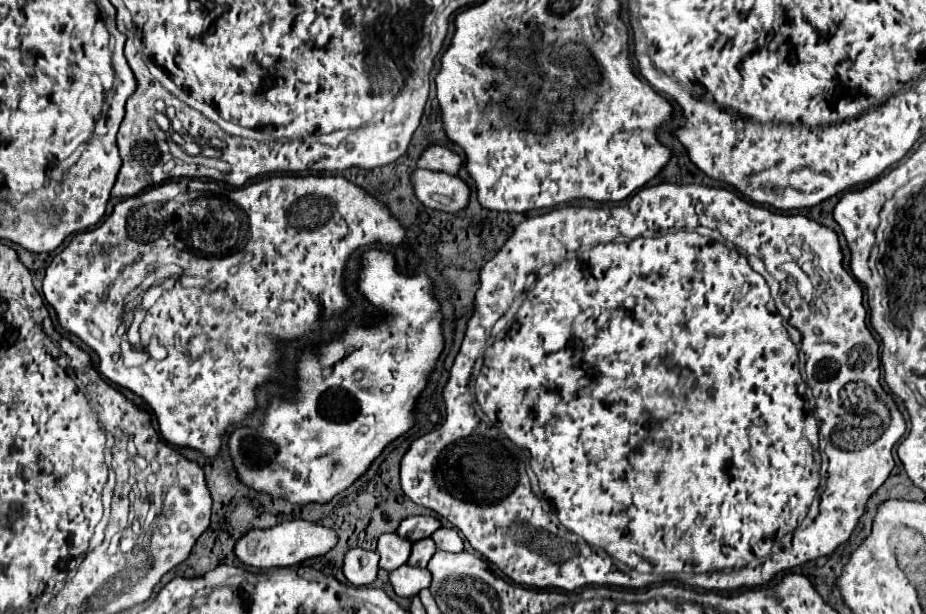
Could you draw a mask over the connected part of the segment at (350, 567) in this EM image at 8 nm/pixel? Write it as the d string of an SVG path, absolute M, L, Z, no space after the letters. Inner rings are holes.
M361 547L351 549L345 553L345 559L343 559L343 575L355 587L369 585L377 577L377 571L379 571L377 563L379 563L379 555L375 551L367 551Z

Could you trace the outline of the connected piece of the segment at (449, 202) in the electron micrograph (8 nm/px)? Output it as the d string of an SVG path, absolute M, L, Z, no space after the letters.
M415 169L411 173L411 185L417 199L429 209L455 213L465 209L469 203L467 183L449 173Z

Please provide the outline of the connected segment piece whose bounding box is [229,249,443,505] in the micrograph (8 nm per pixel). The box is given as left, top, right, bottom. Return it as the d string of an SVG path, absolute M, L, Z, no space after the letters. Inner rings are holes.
M371 249L363 255L363 269L361 269L361 275L359 275L359 291L369 299L369 303L385 313L389 313L389 317L373 327L361 327L361 325L349 325L345 335L341 337L335 337L331 339L329 343L323 343L319 351L305 351L303 357L299 359L297 363L297 375L299 375L299 389L295 393L295 397L289 397L289 399L273 399L269 409L267 409L267 415L265 415L265 423L257 429L253 427L237 427L233 433L231 433L231 439L229 439L229 449L231 449L231 457L233 457L233 463L235 463L235 471L237 471L237 477L249 485L251 489L255 491L263 491L263 493L269 493L271 497L283 497L283 499L289 499L291 503L327 503L331 501L337 493L341 493L343 489L347 489L359 475L363 475L371 461L385 449L387 443L391 443L393 439L397 439L399 435L403 435L411 425L413 425L413 403L417 399L417 395L425 389L425 381L427 381L427 375L429 371L433 369L441 349L443 349L443 337L441 337L441 315L439 315L439 303L437 299L433 297L431 293L431 281L427 279L427 275L401 275L397 269L395 269L395 259L391 253L383 253L379 249Z

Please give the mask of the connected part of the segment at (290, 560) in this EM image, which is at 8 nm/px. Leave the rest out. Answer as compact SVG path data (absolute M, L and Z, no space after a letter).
M293 519L293 521L285 521L279 523L271 529L253 529L249 531L245 537L241 537L235 545L235 555L251 567L257 569L269 569L269 567L291 567L297 565L305 559L311 557L321 557L325 553L329 553L335 545L337 545L339 537L335 529L323 527L319 523L311 523L311 521L303 521L303 519Z

